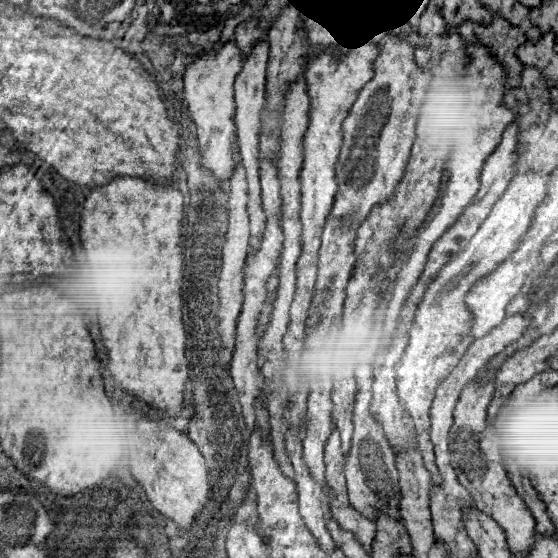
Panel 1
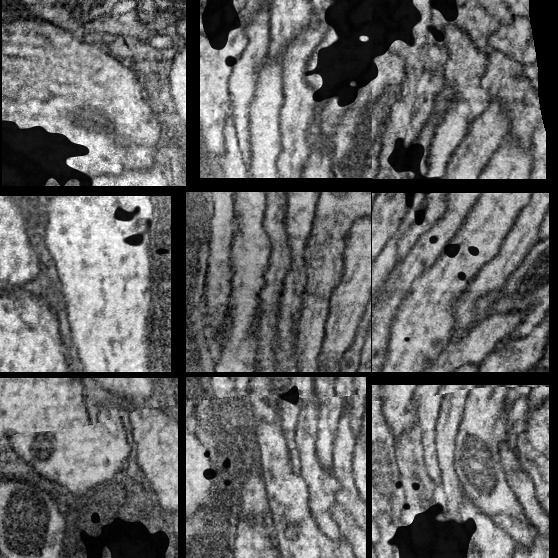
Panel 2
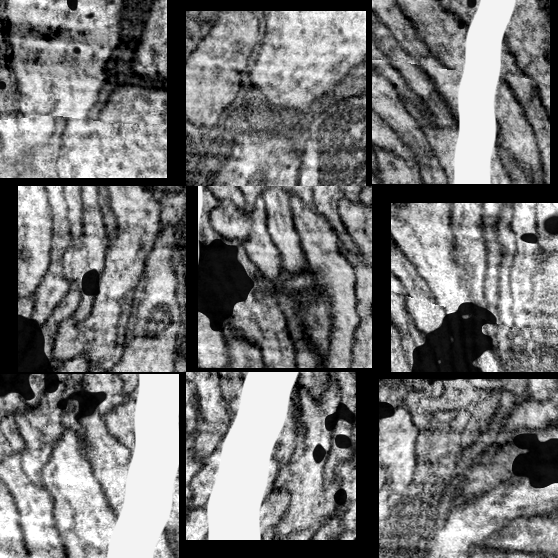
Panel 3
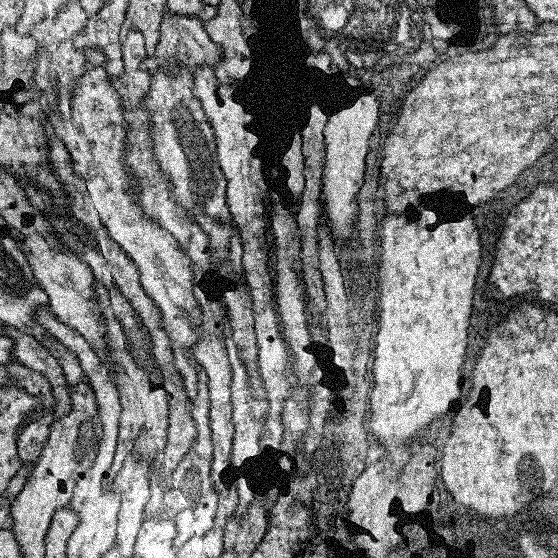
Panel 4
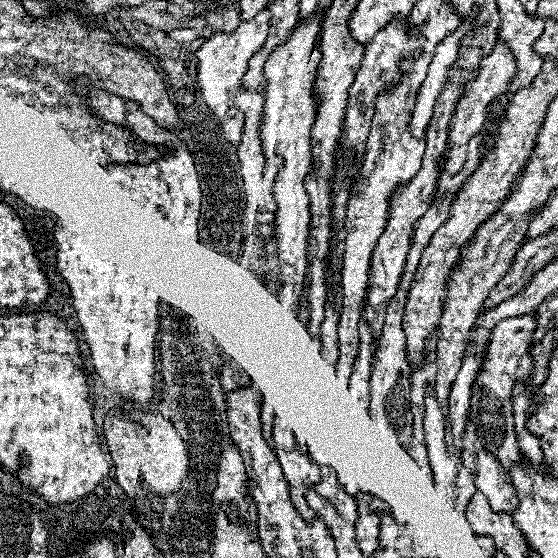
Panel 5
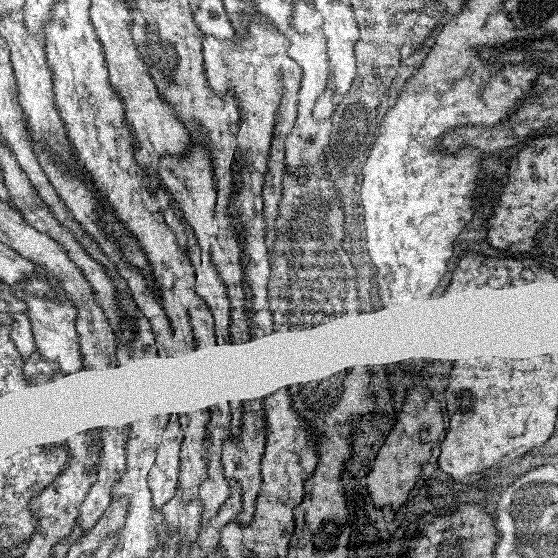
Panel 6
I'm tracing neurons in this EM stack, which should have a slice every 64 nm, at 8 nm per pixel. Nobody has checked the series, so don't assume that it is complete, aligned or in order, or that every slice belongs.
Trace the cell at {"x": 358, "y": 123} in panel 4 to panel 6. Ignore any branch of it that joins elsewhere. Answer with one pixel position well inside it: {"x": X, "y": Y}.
{"x": 336, "y": 20}

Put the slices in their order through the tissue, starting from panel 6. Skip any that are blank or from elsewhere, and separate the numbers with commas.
6, 3, 5, 2, 1, 4

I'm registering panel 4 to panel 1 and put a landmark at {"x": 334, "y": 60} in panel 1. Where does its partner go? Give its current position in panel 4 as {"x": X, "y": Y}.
{"x": 228, "y": 75}

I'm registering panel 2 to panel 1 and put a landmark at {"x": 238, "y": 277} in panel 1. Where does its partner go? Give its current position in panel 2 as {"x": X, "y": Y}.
{"x": 221, "y": 283}

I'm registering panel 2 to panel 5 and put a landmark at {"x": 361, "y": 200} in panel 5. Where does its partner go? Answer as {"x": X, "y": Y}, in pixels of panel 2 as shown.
{"x": 324, "y": 241}

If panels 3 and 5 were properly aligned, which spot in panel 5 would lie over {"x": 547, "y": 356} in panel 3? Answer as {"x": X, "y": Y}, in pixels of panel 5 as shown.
{"x": 200, "y": 346}

